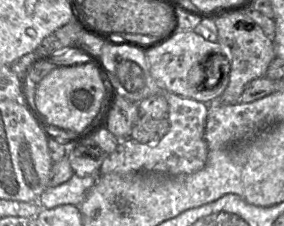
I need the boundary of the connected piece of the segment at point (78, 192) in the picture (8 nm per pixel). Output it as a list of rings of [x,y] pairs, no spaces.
[[[73,174],[65,183],[47,188],[40,196],[40,207],[42,209],[52,209],[65,204],[78,207],[86,199],[96,180],[97,175],[79,177]]]

